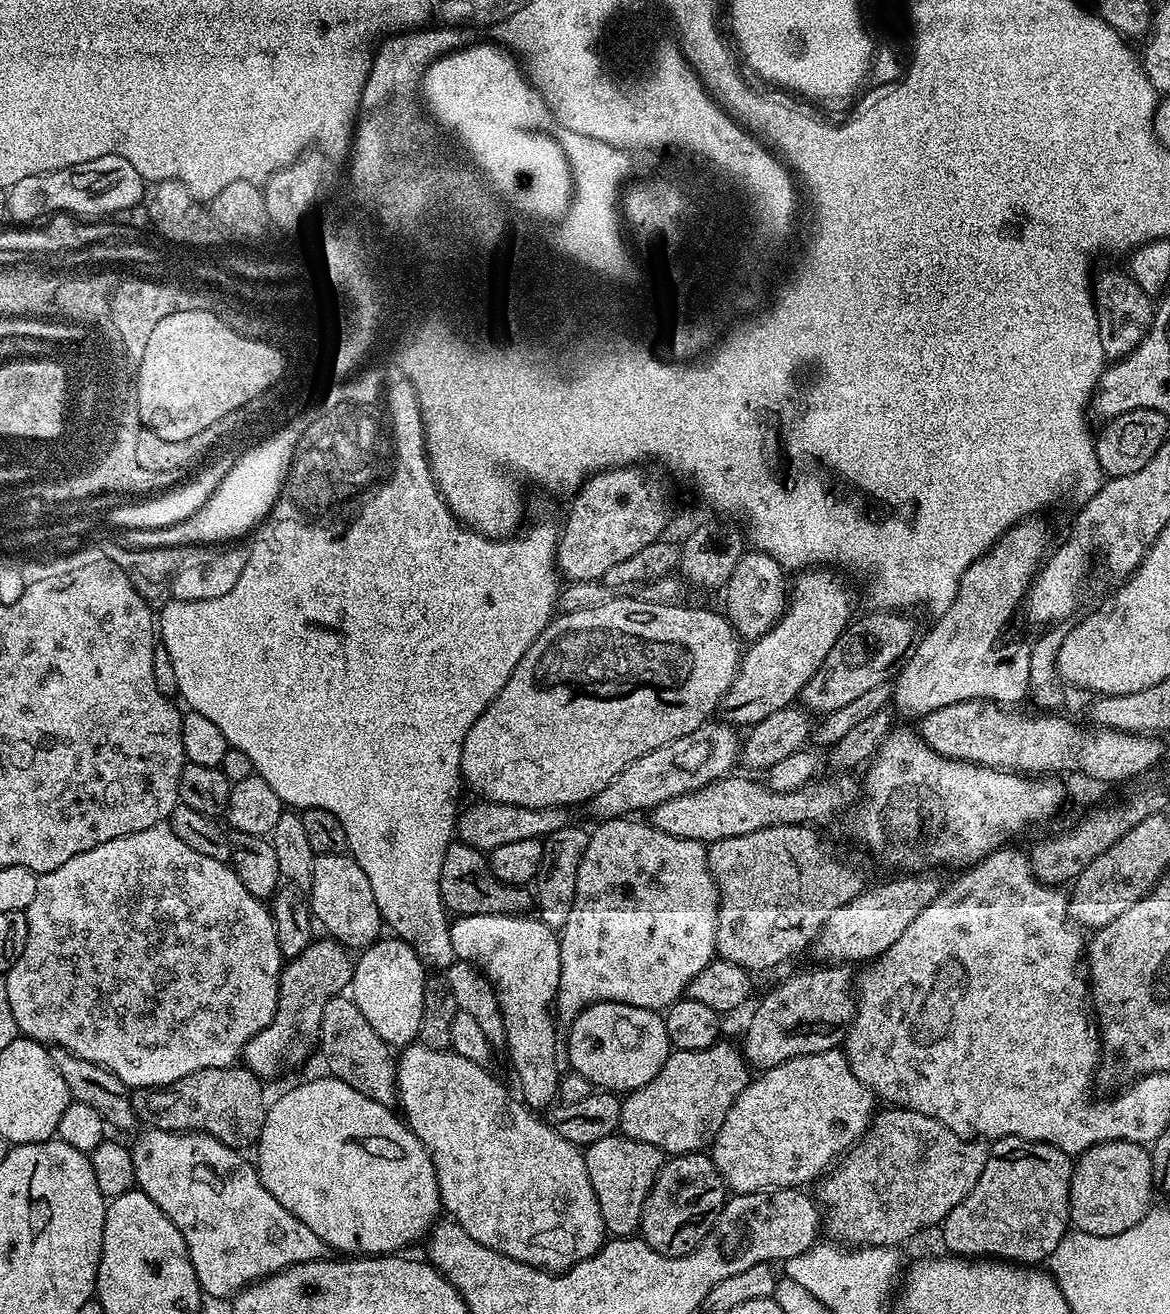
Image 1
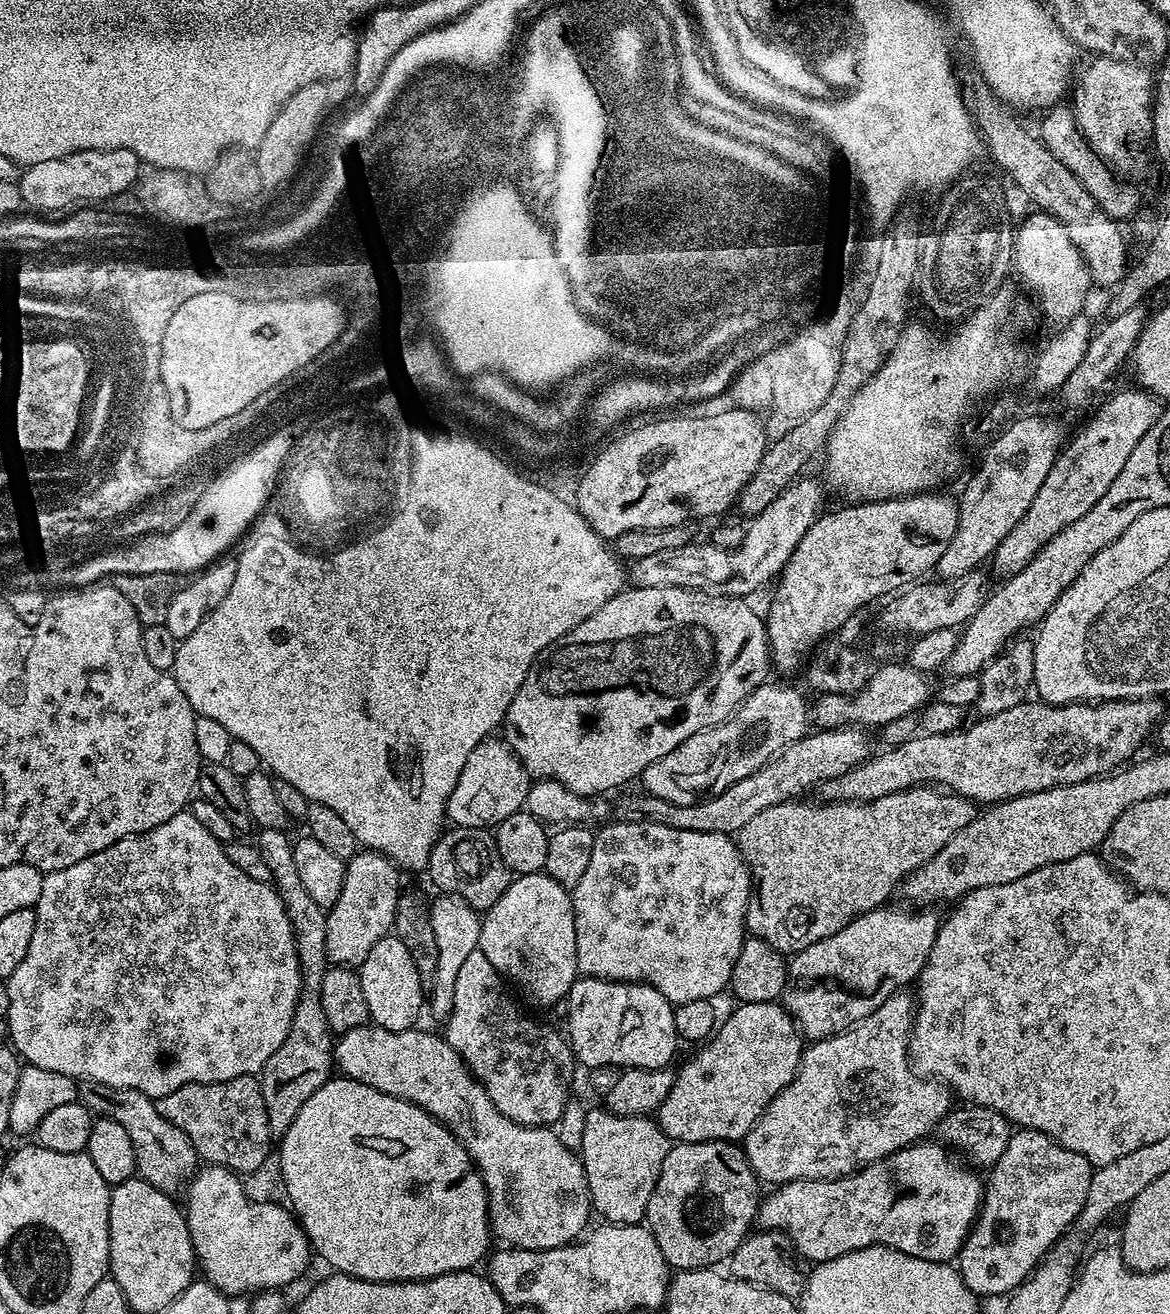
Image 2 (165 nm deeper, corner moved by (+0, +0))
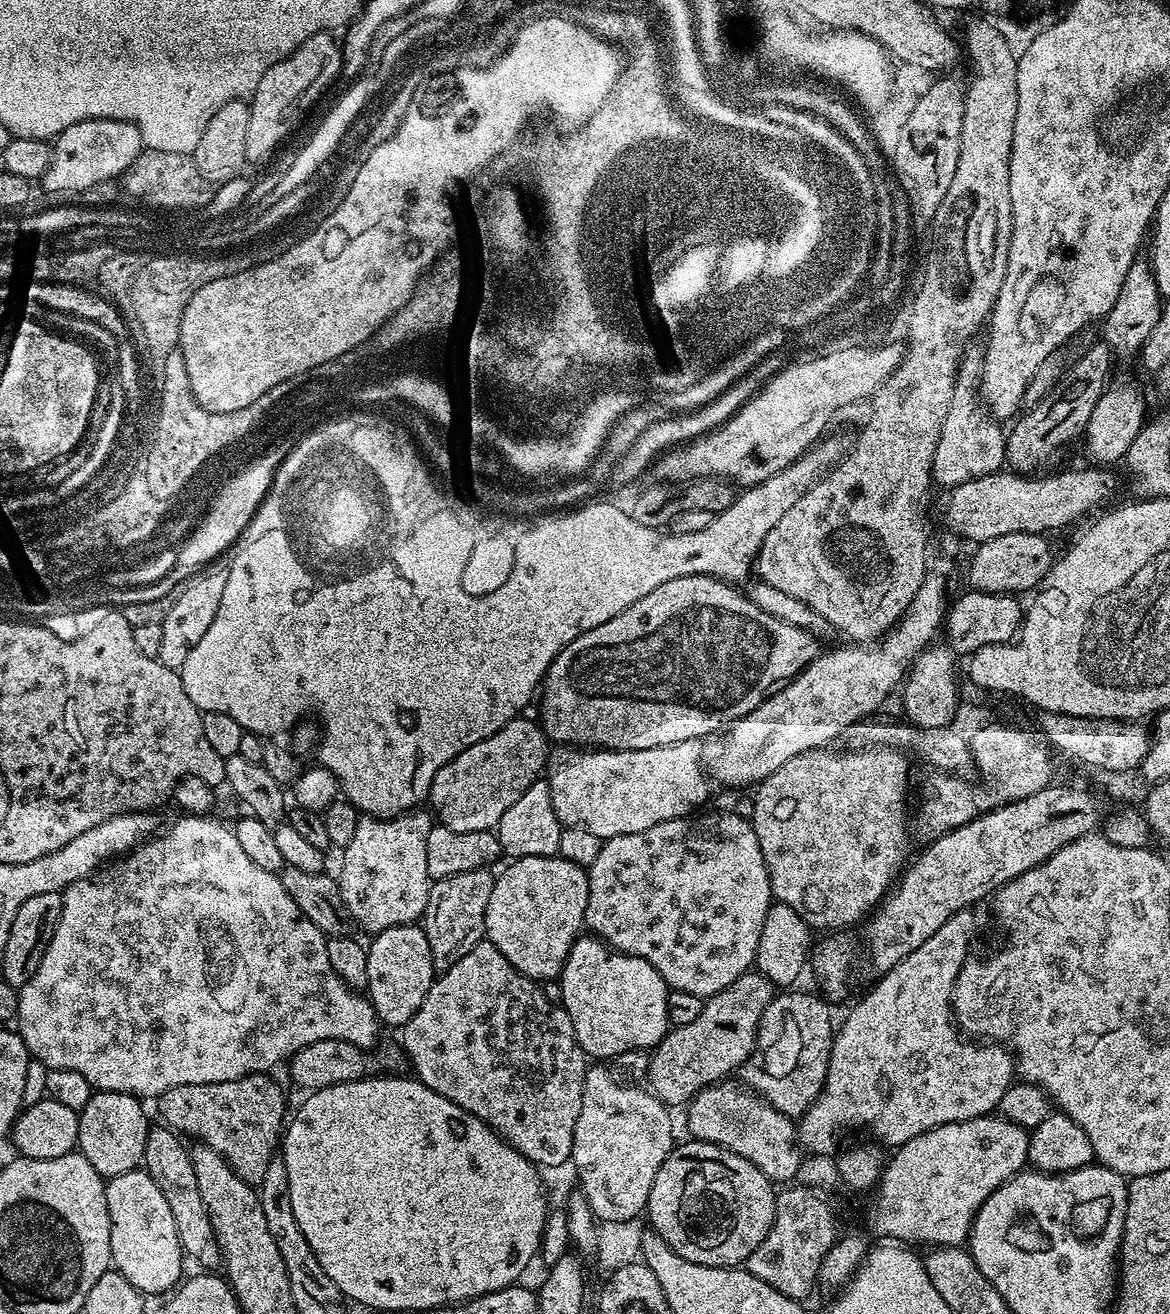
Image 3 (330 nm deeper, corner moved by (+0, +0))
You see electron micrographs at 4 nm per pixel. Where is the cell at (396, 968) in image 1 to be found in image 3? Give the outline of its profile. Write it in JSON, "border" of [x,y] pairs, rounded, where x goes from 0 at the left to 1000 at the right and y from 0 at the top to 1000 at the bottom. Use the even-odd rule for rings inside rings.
{"border":[[[358,702],[326,708],[321,710],[317,715],[318,718],[314,719],[313,757],[317,761],[326,780],[332,782],[332,779],[333,782],[341,783],[349,779],[354,772],[357,772],[357,766],[361,766],[369,747],[374,742],[369,734],[368,719]]]}

